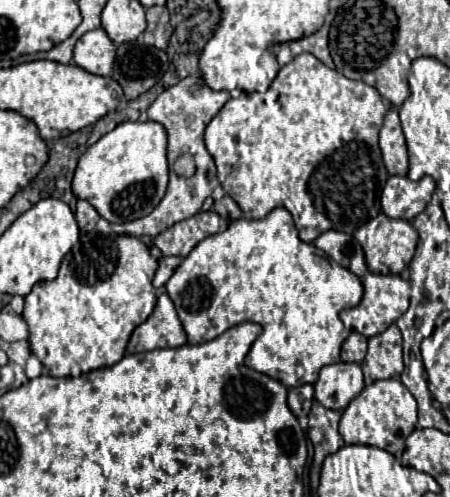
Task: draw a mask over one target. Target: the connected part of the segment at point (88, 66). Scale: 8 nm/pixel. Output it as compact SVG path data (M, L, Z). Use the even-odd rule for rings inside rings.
M98 28L86 32L74 48L74 62L86 72L108 76L116 58L116 44L110 42L108 34Z

